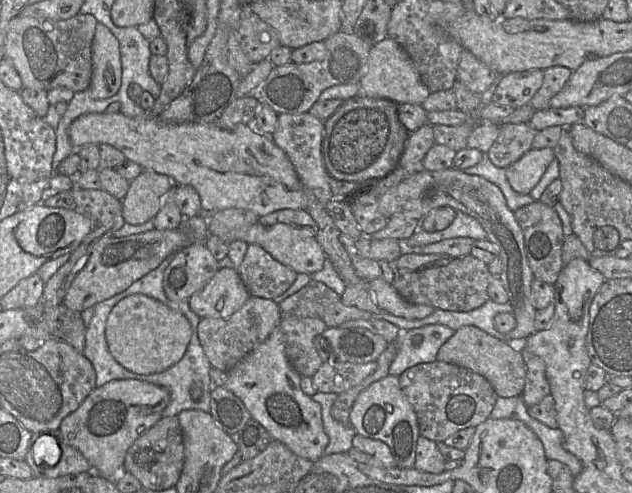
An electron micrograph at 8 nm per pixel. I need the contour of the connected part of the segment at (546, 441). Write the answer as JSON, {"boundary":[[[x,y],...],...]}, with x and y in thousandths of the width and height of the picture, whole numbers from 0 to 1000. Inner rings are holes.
{"boundary":[[[826,801],[821,803],[812,846],[831,858],[850,882],[858,897],[866,933],[883,933],[894,941],[908,968],[919,959],[922,949],[919,935],[891,907],[891,876],[884,868],[869,868],[842,848],[834,836]]]}

